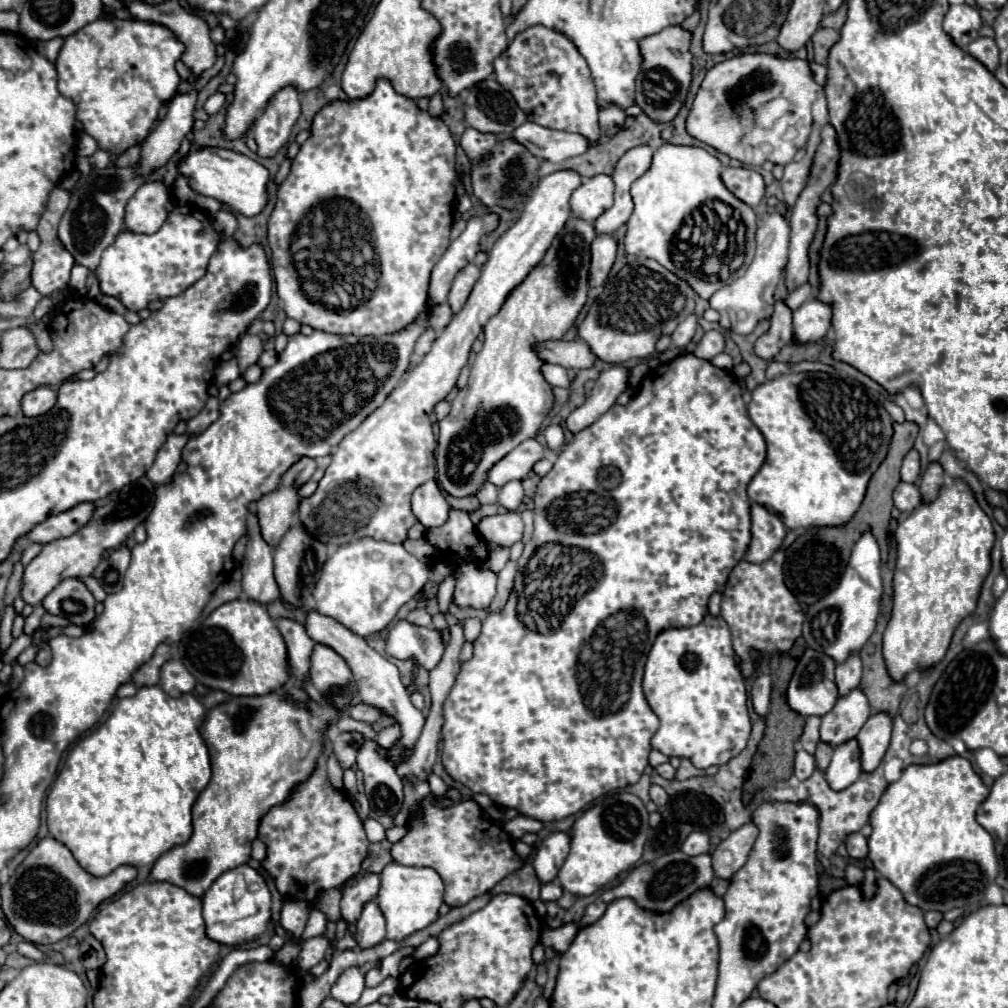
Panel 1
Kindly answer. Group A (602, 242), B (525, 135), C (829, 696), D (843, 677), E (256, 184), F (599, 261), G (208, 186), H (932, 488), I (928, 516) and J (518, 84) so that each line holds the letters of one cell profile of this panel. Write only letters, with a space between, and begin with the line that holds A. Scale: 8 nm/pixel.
A F
B
C
D
E G
H
I
J

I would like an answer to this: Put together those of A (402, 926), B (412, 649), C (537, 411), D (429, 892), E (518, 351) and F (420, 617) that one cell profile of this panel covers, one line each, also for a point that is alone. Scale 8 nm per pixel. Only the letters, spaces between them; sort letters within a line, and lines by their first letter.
A D
B
C E
F

